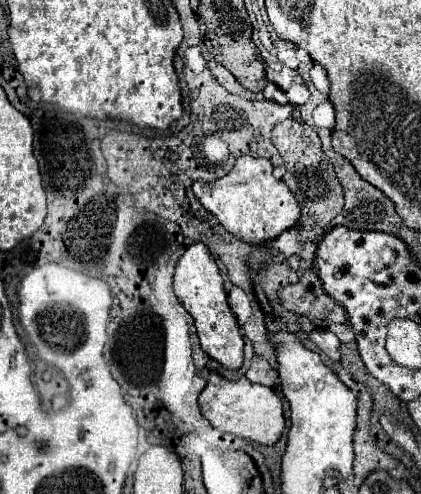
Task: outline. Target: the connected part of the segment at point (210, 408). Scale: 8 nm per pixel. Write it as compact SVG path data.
M210 373L198 401L200 413L210 421L212 427L262 445L274 445L286 427L282 415L282 399L276 395L276 391L266 385L254 385L246 377L230 381L220 377L218 373Z

